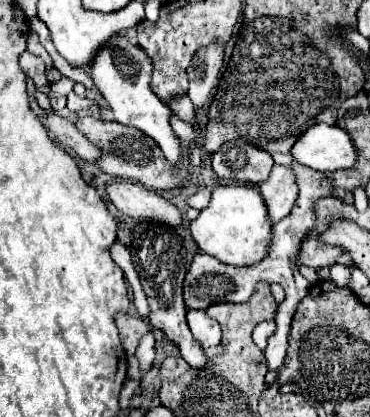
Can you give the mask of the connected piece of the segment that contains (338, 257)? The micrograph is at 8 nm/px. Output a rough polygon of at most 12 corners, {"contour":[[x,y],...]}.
{"contour":[[312,229],[300,245],[300,265],[352,265],[340,247],[328,247]]}

